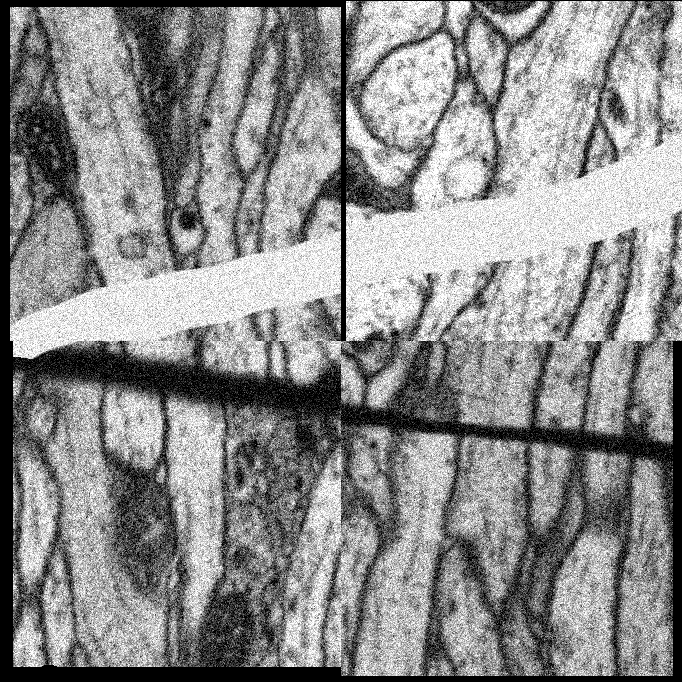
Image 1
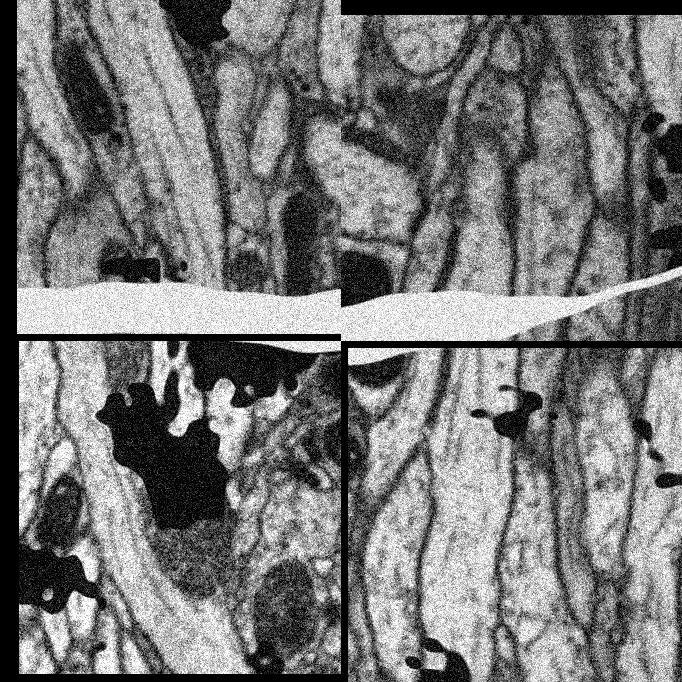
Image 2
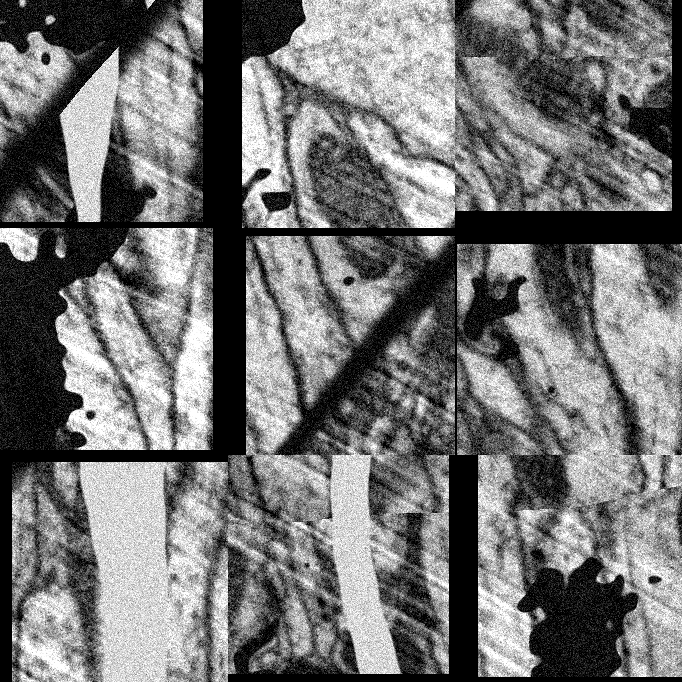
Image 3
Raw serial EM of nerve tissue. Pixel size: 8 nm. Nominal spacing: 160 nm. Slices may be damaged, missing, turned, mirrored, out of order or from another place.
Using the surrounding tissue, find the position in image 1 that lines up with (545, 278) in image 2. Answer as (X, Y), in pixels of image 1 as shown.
(513, 374)

